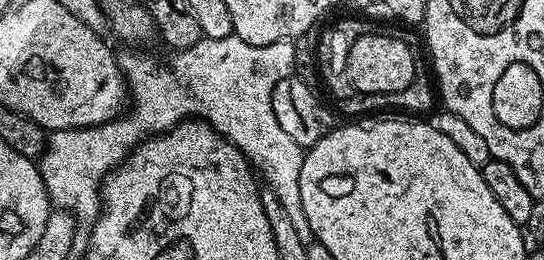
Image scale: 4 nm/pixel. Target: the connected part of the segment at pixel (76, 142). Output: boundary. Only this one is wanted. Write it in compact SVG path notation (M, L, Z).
M237 35L222 39L202 38L185 51L176 52L172 57L173 71L164 71L149 55L121 55L119 62L125 72L125 82L131 92L131 107L141 115L122 114L98 127L80 127L66 131L54 131L48 136L45 150L39 156L39 166L43 185L49 194L49 202L54 208L70 213L76 212L80 203L89 203L95 199L95 192L105 176L119 163L124 163L129 152L150 134L149 127L168 129L178 122L177 103L181 103L188 93L198 99L206 111L208 122L214 127L277 127L273 112L273 90L279 81L294 74L293 62L297 51L292 42L272 43L271 45L251 45L243 42Z

